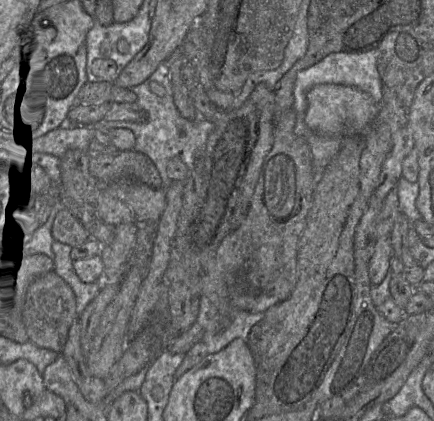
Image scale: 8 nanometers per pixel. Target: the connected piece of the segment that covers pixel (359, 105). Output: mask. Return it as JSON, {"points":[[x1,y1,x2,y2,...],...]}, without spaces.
{"points":[[318,84,307,95,308,107,304,122,309,129,324,135,350,136,355,129,365,128,376,117,379,103,366,92,341,84]]}

